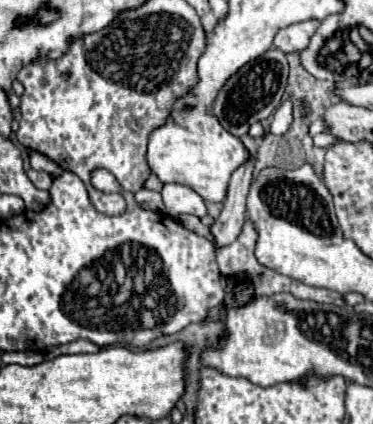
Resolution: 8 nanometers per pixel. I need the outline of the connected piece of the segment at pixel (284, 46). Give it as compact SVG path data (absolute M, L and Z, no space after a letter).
M314 19L288 25L276 33L274 45L284 53L290 53L290 51L298 53L306 47L306 43L310 41L310 35L316 31L316 27L318 27L318 21L314 21Z

